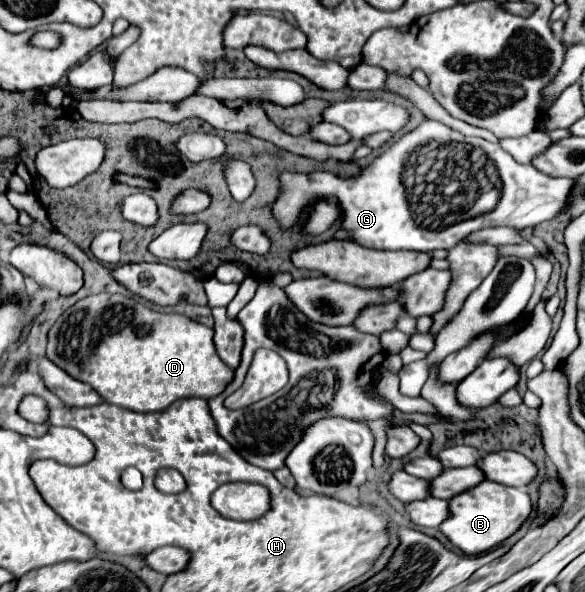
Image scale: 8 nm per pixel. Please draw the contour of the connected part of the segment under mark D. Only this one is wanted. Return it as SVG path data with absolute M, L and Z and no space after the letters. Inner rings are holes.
M95 294L79 300L65 310L49 330L47 358L79 382L89 384L107 404L115 404L133 412L159 412L179 398L205 398L223 392L233 370L221 362L213 346L213 330L193 322L181 314L161 314L145 308L135 298L123 294ZM77 312L83 314L79 324L77 348Z

